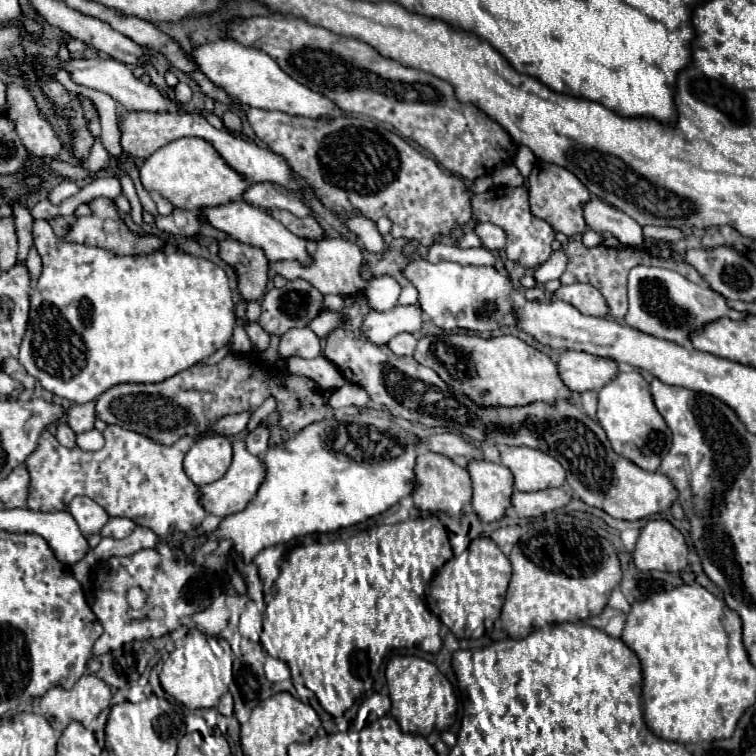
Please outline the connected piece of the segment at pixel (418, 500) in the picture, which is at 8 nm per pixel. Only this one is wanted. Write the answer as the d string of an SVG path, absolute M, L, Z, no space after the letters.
M419 452L415 462L415 490L413 502L421 512L447 512L449 516L461 516L461 510L471 504L471 482L465 468L457 466L453 460L443 454Z

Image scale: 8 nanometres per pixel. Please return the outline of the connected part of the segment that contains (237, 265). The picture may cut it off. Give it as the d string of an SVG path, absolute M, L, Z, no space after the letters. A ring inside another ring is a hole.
M229 238L219 242L219 258L235 270L239 284L237 294L243 302L257 300L265 294L263 284L267 284L269 262L263 250Z

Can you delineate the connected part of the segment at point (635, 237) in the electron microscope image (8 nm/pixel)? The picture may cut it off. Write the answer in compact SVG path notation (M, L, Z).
M597 196L585 204L585 222L597 232L615 236L623 246L641 246L645 240L641 226L633 218L599 200Z

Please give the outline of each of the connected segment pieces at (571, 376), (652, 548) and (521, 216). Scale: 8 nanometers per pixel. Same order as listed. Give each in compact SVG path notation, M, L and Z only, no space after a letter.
M567 350L557 356L557 370L563 384L573 392L601 390L613 374L617 374L617 362L609 358L597 358L593 354Z
M649 520L639 534L633 562L639 570L679 572L687 566L687 544L683 534L667 520Z
M495 186L483 194L475 194L471 198L471 208L473 208L473 220L483 220L483 222L491 222L499 228L505 230L507 236L507 246L505 246L505 254L509 260L521 264L523 268L537 268L541 266L545 260L549 260L551 256L551 242L555 240L555 232L553 228L541 220L541 218L533 218L533 214L529 212L529 196L527 196L527 186Z

